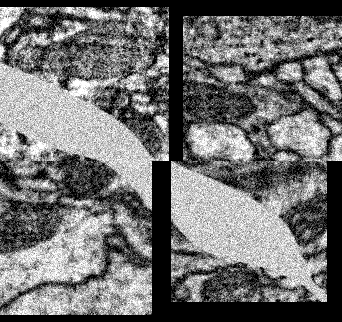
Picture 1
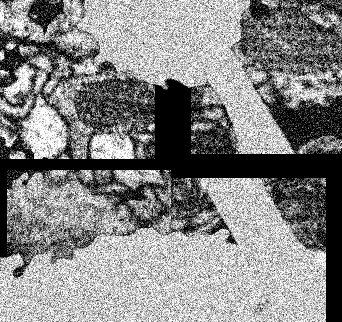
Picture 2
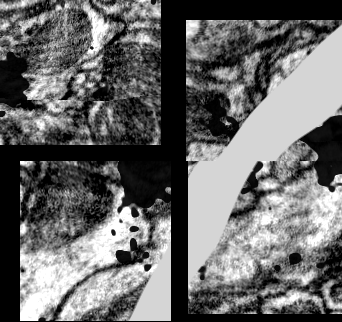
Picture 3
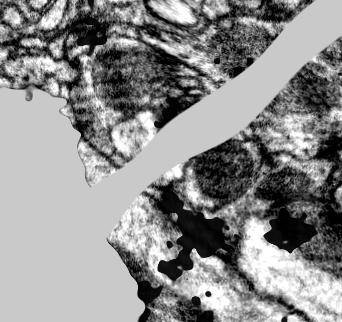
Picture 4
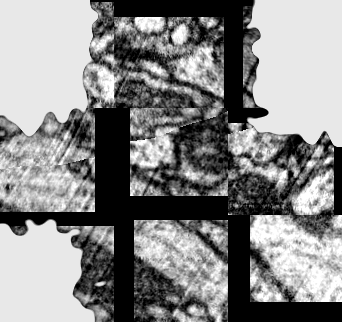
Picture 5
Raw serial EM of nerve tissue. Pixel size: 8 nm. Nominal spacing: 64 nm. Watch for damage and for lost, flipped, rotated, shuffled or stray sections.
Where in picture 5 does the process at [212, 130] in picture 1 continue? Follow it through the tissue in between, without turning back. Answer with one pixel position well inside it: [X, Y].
[151, 150]

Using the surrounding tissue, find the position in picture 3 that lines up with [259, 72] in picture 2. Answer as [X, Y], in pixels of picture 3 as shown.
[78, 64]

